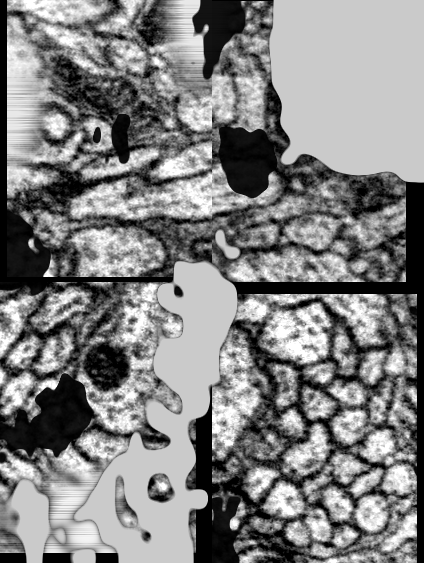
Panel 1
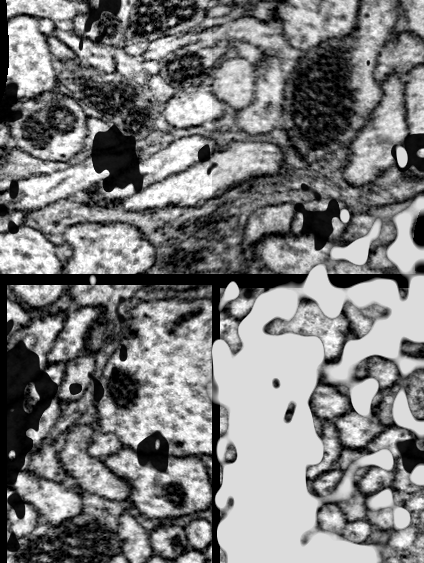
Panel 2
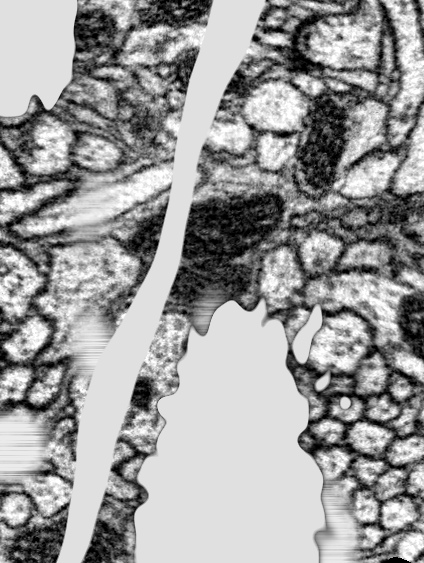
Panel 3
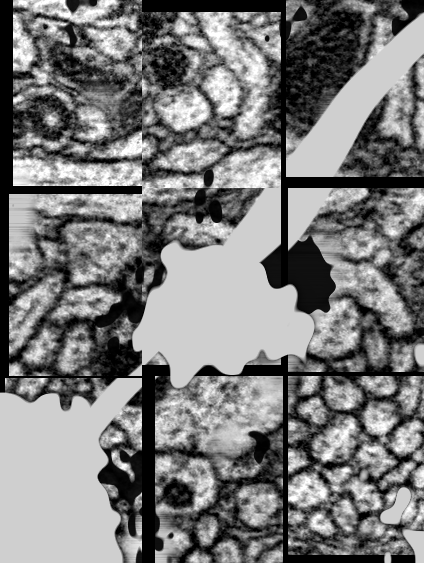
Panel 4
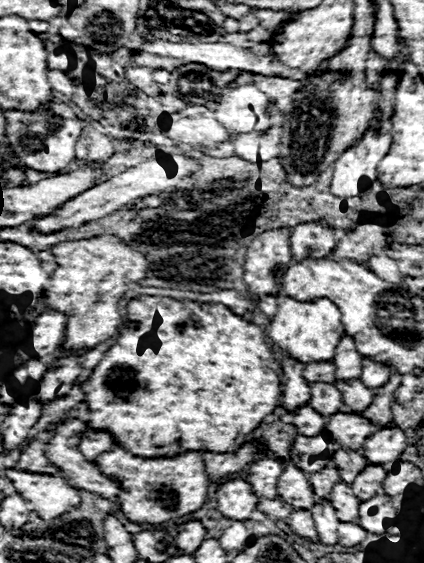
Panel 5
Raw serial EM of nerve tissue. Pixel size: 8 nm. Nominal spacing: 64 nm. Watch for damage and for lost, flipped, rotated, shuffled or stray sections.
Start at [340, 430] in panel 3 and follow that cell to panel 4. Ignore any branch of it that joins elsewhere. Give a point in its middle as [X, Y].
[312, 411]

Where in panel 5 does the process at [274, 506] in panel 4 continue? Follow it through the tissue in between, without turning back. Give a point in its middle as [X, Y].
[237, 500]

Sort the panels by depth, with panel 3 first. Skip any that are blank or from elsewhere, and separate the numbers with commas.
3, 5, 2, 1, 4

